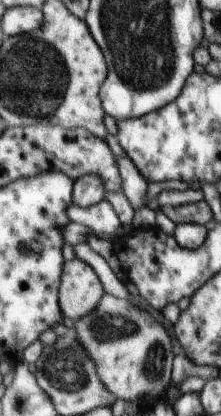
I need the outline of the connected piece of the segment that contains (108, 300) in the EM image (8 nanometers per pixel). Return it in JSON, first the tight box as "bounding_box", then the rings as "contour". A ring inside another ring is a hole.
{"bounding_box":[74,293,175,400],"contour":[[[104,293],[98,306],[74,322],[75,336],[83,346],[85,353],[92,359],[98,378],[106,388],[124,400],[141,400],[152,395],[163,398],[167,389],[172,385],[173,360],[175,352],[171,343],[171,336],[166,332],[161,324],[152,318],[148,311],[139,309],[130,301],[119,299],[111,294]]]}

